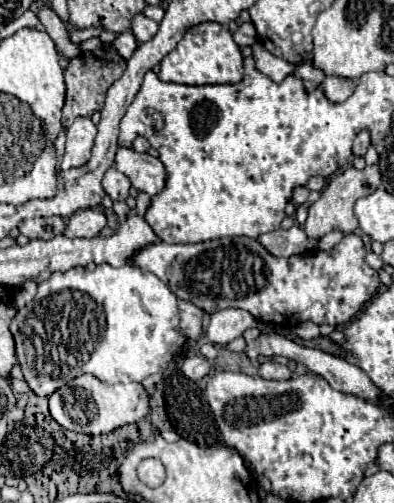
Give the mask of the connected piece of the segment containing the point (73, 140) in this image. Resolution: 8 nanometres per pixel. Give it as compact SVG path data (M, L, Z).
M78 117L68 129L66 129L66 151L60 163L60 169L72 169L82 167L90 159L92 143L96 137L96 125L90 117Z

